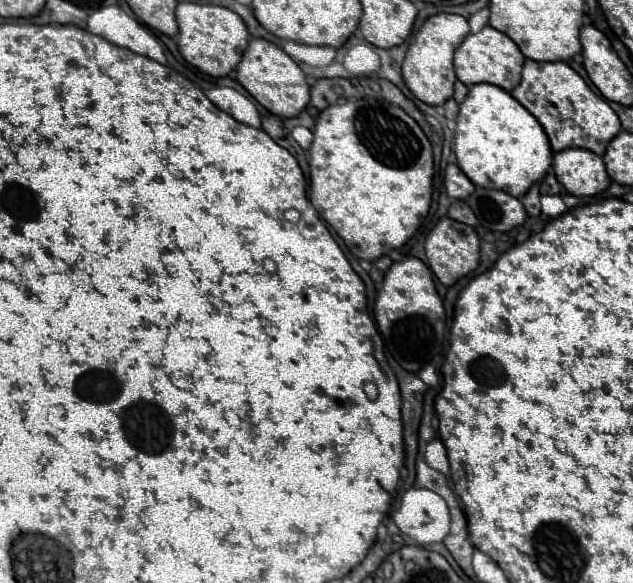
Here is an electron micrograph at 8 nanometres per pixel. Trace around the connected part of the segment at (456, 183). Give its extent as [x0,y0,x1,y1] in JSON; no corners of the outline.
[443,164,475,200]

